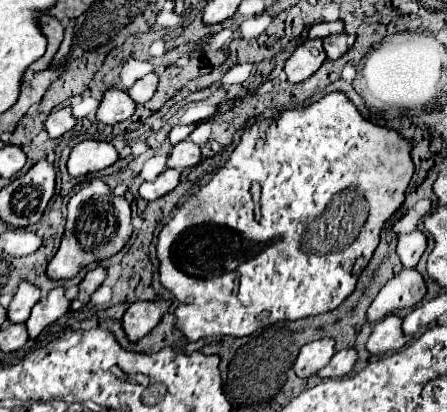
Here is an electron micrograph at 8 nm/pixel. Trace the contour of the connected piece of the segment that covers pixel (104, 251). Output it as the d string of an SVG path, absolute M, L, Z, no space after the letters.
M99 178L83 186L67 204L67 226L61 238L57 254L47 266L51 280L67 280L79 274L79 270L91 262L111 258L129 242L133 232L131 226L131 204L125 196L115 196L113 190Z

